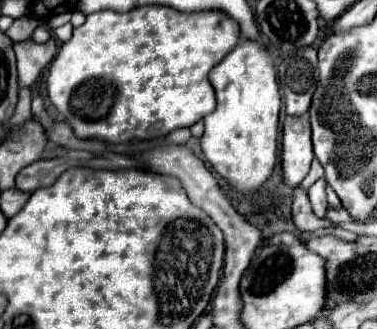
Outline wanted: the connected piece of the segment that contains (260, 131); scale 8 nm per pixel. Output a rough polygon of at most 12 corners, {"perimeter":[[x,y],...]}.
{"perimeter":[[250,40],[210,72],[202,152],[256,194],[278,152],[280,88]]}

